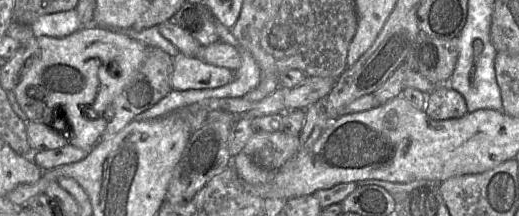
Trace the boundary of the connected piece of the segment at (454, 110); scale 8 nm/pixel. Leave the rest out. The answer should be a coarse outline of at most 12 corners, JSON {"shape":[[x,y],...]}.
{"shape":[[436,85],[425,113],[434,120],[468,113],[464,97],[447,85]]}

